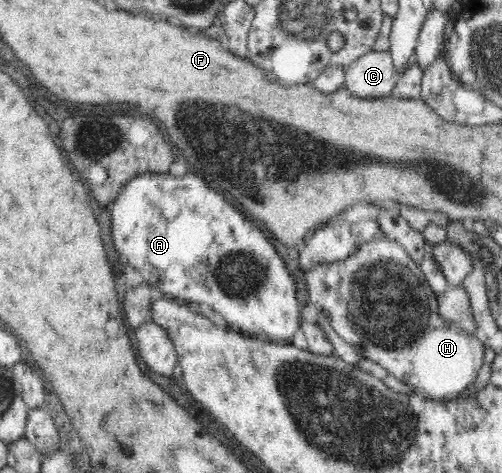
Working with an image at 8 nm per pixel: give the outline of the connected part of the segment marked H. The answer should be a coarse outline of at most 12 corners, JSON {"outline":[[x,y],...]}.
{"outline":[[381,236],[305,272],[346,343],[415,394],[458,397],[485,346]]}

